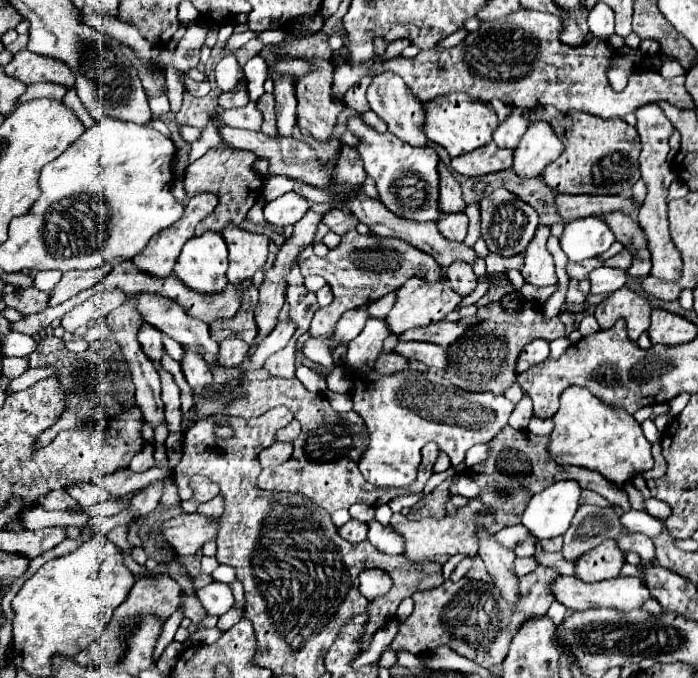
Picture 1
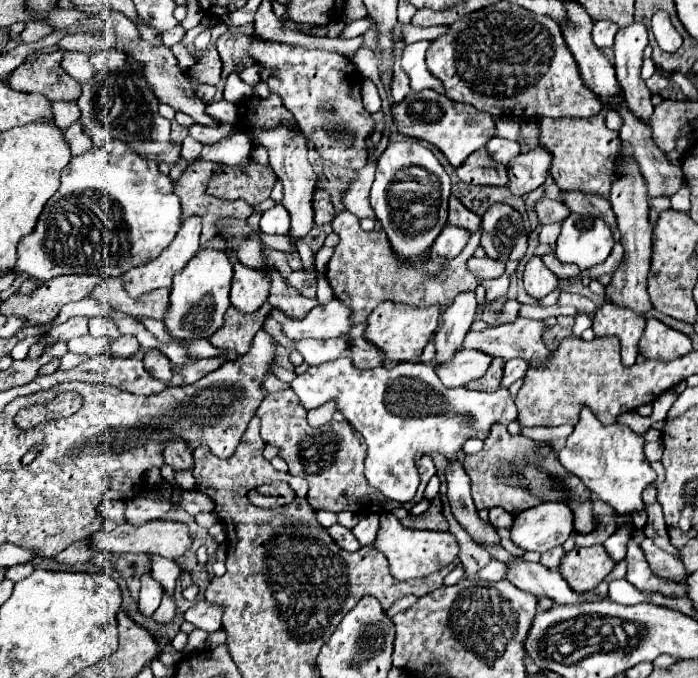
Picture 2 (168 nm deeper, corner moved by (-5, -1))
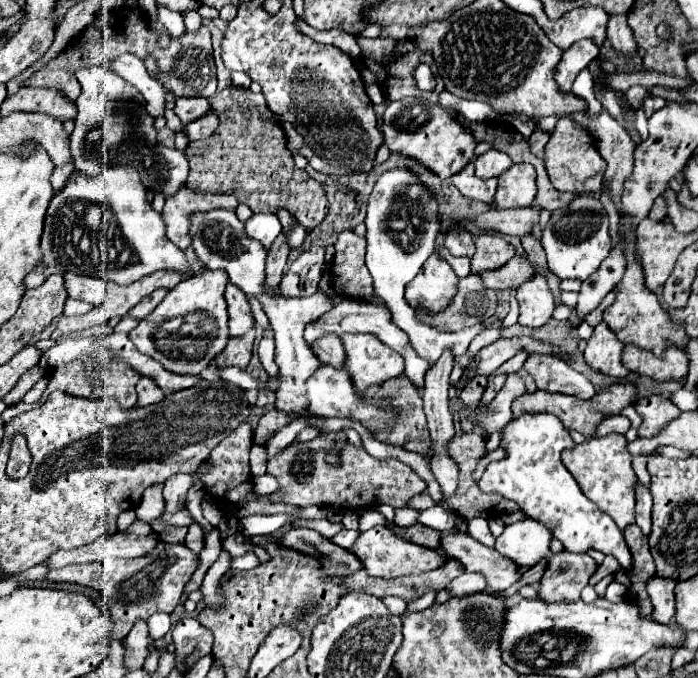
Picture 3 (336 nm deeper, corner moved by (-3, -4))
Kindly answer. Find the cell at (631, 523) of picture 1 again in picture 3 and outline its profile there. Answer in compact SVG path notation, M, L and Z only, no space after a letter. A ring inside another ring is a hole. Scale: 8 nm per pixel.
M608 554L608 556L604 558L604 562L598 566L594 578L590 578L590 584L594 586L594 584L600 582L604 576L608 576L608 574L612 574L612 572L618 572L618 570L620 570L620 564L616 562L616 558L612 558L612 556Z

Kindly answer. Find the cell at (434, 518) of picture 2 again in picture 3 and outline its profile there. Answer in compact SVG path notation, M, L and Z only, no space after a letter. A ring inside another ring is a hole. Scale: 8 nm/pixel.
M392 524L392 532L404 540L410 540L414 544L420 544L420 546L426 546L426 548L434 548L438 550L440 548L440 532L434 530L434 528L428 528L424 524L414 524L414 526L408 526L408 528L400 528L396 524Z

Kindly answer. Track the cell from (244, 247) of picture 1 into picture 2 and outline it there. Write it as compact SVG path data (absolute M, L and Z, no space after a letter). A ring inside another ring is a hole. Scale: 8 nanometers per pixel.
M234 263L234 277L230 289L230 301L238 311L258 311L268 299L268 273Z

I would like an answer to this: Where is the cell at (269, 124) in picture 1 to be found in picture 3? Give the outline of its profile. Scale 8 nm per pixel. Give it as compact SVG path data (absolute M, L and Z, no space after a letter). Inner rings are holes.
M224 88L208 98L212 112L218 114L220 126L218 130L206 138L190 142L186 148L186 156L190 162L190 176L186 186L194 192L210 192L210 194L234 194L240 204L246 204L252 212L276 212L276 208L286 208L306 230L316 228L328 212L328 202L324 194L324 186L306 174L306 170L296 168L292 160L292 152L288 150L288 138L280 126L280 122L270 114L268 104L262 94L254 94L248 88Z

